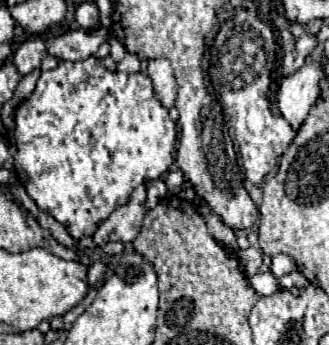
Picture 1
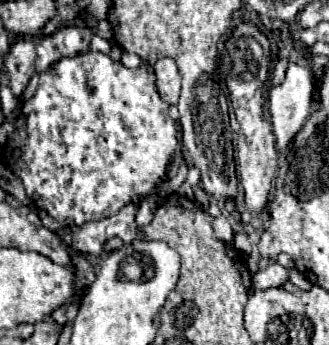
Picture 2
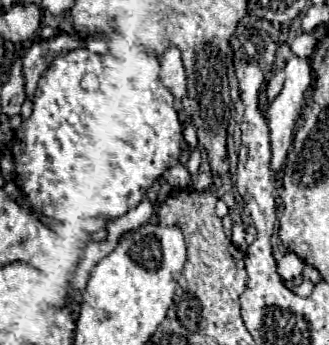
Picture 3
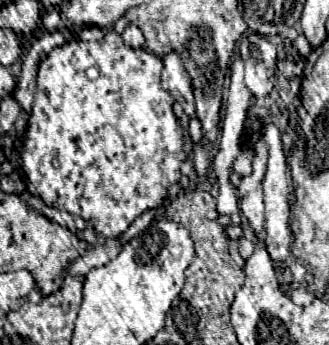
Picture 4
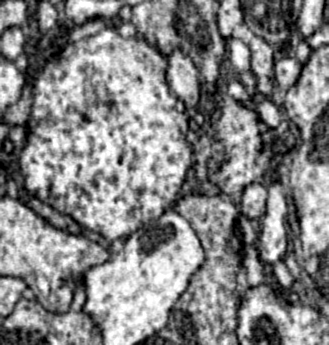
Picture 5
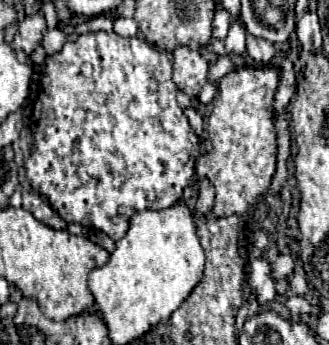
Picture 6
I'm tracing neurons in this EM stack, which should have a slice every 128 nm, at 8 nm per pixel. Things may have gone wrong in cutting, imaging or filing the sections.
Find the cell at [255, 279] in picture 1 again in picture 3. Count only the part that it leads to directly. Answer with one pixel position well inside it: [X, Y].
[291, 266]

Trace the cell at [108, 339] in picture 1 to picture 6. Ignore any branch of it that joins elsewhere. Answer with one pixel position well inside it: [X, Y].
[153, 271]

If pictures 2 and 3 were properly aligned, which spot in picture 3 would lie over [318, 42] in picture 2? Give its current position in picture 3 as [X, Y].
[320, 35]

